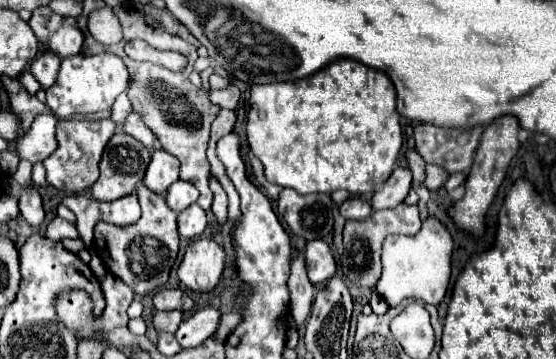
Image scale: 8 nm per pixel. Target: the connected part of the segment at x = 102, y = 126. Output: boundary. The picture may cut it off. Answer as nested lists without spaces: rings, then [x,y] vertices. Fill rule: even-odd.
[[[103,118],[103,120],[97,120],[97,122],[89,122],[89,120],[59,122],[57,124],[57,142],[59,142],[59,148],[47,160],[43,160],[43,166],[47,170],[47,182],[51,186],[63,190],[63,192],[69,192],[69,194],[77,194],[81,190],[87,190],[97,180],[97,176],[99,176],[99,160],[101,160],[103,148],[109,142],[109,138],[113,136],[113,132],[115,132],[115,122],[111,118]],[[77,160],[85,162],[85,170],[79,172],[77,176],[69,178],[65,174],[63,164],[65,162],[77,162]]]

